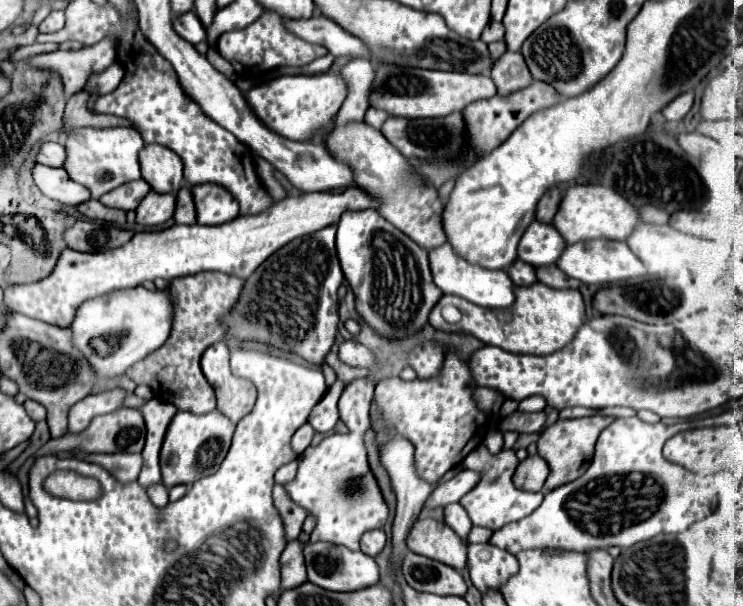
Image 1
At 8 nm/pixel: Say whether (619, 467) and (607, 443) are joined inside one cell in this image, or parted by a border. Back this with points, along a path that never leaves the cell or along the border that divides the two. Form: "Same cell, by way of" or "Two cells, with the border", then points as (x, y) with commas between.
Same cell, by way of (611, 458)

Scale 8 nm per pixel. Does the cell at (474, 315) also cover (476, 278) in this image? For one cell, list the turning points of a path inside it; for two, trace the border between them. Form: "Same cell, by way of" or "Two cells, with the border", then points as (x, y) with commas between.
Two cells, with the border (443, 295), (453, 294), (484, 308), (504, 309), (509, 308), (514, 303), (515, 286)

